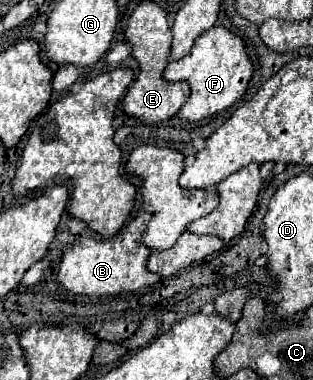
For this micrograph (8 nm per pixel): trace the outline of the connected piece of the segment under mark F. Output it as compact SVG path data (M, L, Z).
M213 26L211 30L203 32L195 40L187 56L169 62L165 68L167 80L187 80L191 86L191 96L177 114L181 120L189 122L213 116L235 104L245 94L251 76L253 76L253 62L247 56L245 40L237 32L225 26Z

